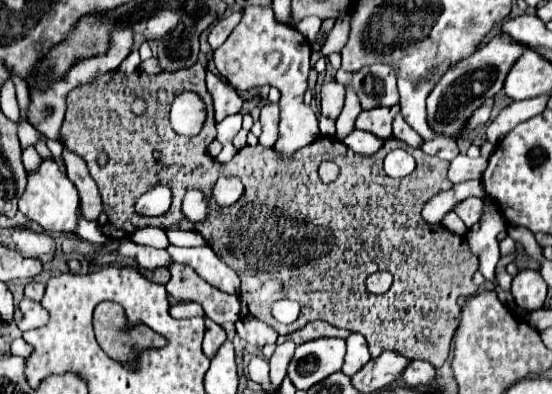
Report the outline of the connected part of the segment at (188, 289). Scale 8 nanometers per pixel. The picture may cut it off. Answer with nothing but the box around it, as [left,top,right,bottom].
[167,263,239,324]

